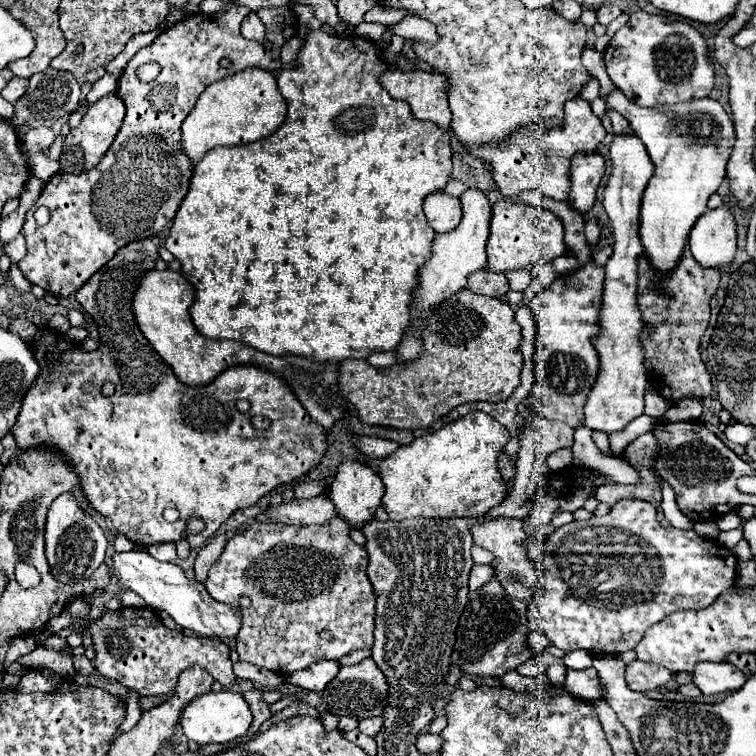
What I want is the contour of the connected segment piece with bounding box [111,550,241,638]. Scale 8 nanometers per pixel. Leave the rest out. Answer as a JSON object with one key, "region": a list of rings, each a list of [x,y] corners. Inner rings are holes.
{"region":[[[131,550],[131,552],[115,552],[111,566],[113,566],[113,574],[125,588],[137,592],[147,606],[171,614],[171,618],[179,626],[195,634],[213,636],[213,638],[235,638],[235,634],[239,632],[241,626],[239,614],[229,604],[215,602],[207,594],[205,586],[197,580],[189,580],[177,564],[159,562],[147,550]]]}

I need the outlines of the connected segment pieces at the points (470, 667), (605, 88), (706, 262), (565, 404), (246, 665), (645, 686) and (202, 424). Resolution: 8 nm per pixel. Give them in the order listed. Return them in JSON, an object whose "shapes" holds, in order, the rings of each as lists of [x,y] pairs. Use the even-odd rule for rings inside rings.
{"shapes":[[[[493,578],[489,584],[469,594],[469,604],[459,618],[457,642],[451,660],[467,676],[501,678],[531,656],[527,634],[527,606],[521,600],[509,598],[497,578]]],[[[585,48],[583,50],[583,64],[591,72],[591,76],[595,76],[599,80],[599,84],[601,84],[601,98],[605,98],[613,90],[611,88],[613,82],[607,76],[607,70],[605,70],[605,64],[603,64],[603,54],[599,54],[597,50]]],[[[727,206],[707,210],[689,232],[693,258],[703,266],[723,268],[737,252],[737,222]]],[[[587,262],[577,270],[557,276],[551,286],[543,288],[531,300],[531,312],[535,320],[535,384],[529,398],[519,404],[519,412],[525,414],[525,406],[541,410],[551,420],[561,420],[569,426],[583,424],[583,406],[599,374],[599,356],[593,338],[599,336],[599,312],[603,296],[605,268],[597,262]]],[[[243,660],[233,664],[233,672],[235,672],[237,678],[247,678],[247,680],[251,680],[251,682],[263,686],[263,688],[277,688],[285,682],[283,676],[279,676],[275,672],[269,672],[265,668],[259,668],[251,662],[243,662]]],[[[633,660],[631,664],[627,664],[627,672],[625,672],[627,686],[631,686],[635,692],[641,694],[665,686],[671,678],[673,672],[667,672],[667,668],[659,668],[659,664],[647,664],[643,660]]],[[[153,236],[153,238],[145,238],[145,240],[137,240],[137,242],[127,244],[127,246],[121,248],[121,250],[119,250],[97,274],[93,274],[93,276],[101,276],[101,278],[95,278],[95,280],[91,278],[91,280],[83,286],[83,288],[99,288],[99,296],[129,298],[129,320],[127,320],[127,316],[125,316],[125,310],[123,310],[123,316],[121,316],[121,306],[119,306],[119,316],[115,314],[115,318],[119,318],[119,320],[113,320],[113,324],[111,324],[111,322],[107,324],[105,334],[99,338],[99,340],[107,340],[107,342],[101,342],[101,344],[99,344],[97,354],[83,352],[77,344],[69,342],[69,338],[65,338],[65,336],[59,334],[59,332],[53,332],[53,330],[39,330],[33,322],[29,322],[29,320],[25,320],[25,318],[17,318],[17,316],[11,318],[9,330],[15,332],[15,334],[19,334],[23,340],[27,340],[27,342],[31,344],[31,348],[33,348],[33,352],[35,352],[35,358],[37,358],[37,362],[39,362],[39,366],[41,366],[41,372],[39,372],[35,384],[31,386],[31,390],[27,392],[27,396],[25,396],[25,400],[23,400],[23,406],[21,406],[21,412],[19,412],[17,422],[15,422],[15,426],[13,426],[11,432],[15,434],[17,446],[23,448],[23,450],[25,450],[25,448],[35,448],[35,446],[45,444],[45,446],[55,446],[59,452],[63,452],[63,454],[67,456],[67,460],[73,464],[75,472],[79,472],[83,492],[87,494],[91,506],[93,506],[101,516],[111,518],[115,530],[117,530],[119,534],[125,534],[131,542],[143,544],[145,548],[147,548],[147,546],[153,546],[153,544],[161,544],[161,542],[177,542],[177,540],[181,540],[181,534],[183,534],[183,530],[185,530],[187,518],[189,518],[189,516],[201,516],[201,518],[205,520],[205,524],[207,524],[205,532],[187,538],[187,542],[191,544],[191,548],[199,548],[199,546],[203,546],[211,536],[215,536],[217,528],[219,528],[235,510],[243,510],[243,508],[249,508],[249,506],[257,504],[265,494],[269,494],[269,492],[275,490],[277,486],[295,482],[295,480],[299,480],[301,476],[305,476],[309,470],[313,470],[313,468],[321,462],[321,458],[325,456],[327,438],[325,438],[325,434],[323,434],[323,428],[317,426],[317,424],[309,418],[309,414],[305,412],[305,408],[303,408],[303,406],[299,404],[299,400],[289,392],[289,388],[283,384],[283,380],[279,380],[277,376],[273,376],[271,372],[267,372],[267,370],[263,370],[263,368],[257,370],[257,368],[253,368],[253,366],[233,366],[233,368],[225,370],[221,376],[217,376],[217,380],[213,380],[211,384],[201,386],[201,388],[191,388],[191,386],[185,386],[183,382],[179,382],[179,378],[175,376],[175,372],[171,370],[171,366],[155,352],[155,348],[149,344],[149,340],[145,340],[143,332],[141,332],[139,326],[137,326],[135,314],[131,312],[133,296],[135,296],[135,292],[137,292],[137,286],[139,286],[139,282],[141,282],[141,276],[145,276],[147,272],[155,270],[155,262],[157,262],[157,258],[159,258],[159,248],[161,248],[161,244],[163,244],[163,242],[161,242],[159,236]],[[105,382],[113,382],[113,384],[115,384],[115,394],[113,394],[111,398],[107,398],[107,396],[101,394],[101,384],[105,384]],[[237,400],[249,400],[251,412],[249,412],[249,414],[241,414],[241,412],[235,408],[235,402],[237,402]],[[257,414],[269,418],[271,426],[265,428],[265,430],[253,428],[251,416],[257,416]],[[165,508],[175,508],[175,510],[179,510],[179,520],[167,522],[167,520],[163,518],[163,510],[165,510]]]]}

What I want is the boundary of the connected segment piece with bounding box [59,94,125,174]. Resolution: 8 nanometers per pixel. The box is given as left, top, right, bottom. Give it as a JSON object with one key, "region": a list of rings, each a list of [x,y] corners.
{"region":[[[107,94],[99,102],[89,106],[83,116],[83,122],[77,128],[73,128],[65,138],[63,152],[59,158],[61,172],[79,174],[83,170],[97,166],[99,160],[103,158],[103,154],[107,152],[107,148],[111,146],[111,142],[115,140],[115,136],[123,124],[123,118],[125,118],[125,104],[123,104],[123,100],[119,100],[117,94]]]}

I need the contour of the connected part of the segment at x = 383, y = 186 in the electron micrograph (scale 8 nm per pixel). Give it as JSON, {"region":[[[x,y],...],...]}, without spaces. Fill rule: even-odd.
{"region":[[[311,30],[307,36],[305,36],[305,42],[297,54],[297,60],[285,68],[279,76],[277,76],[277,86],[279,86],[279,92],[281,96],[287,100],[287,116],[285,116],[285,122],[277,128],[277,132],[273,132],[271,136],[267,138],[261,138],[257,142],[249,142],[249,144],[243,144],[243,146],[217,146],[213,150],[209,150],[203,160],[195,166],[195,172],[193,172],[193,178],[191,178],[191,188],[187,192],[187,196],[183,198],[183,204],[179,206],[177,214],[175,214],[175,220],[173,220],[173,226],[171,226],[171,232],[169,232],[169,238],[165,240],[165,248],[181,262],[181,270],[185,274],[185,278],[195,286],[195,304],[191,306],[191,318],[193,318],[193,324],[195,328],[211,338],[211,340],[239,340],[247,346],[253,346],[255,350],[261,350],[261,352],[267,352],[267,354],[303,354],[303,356],[311,356],[315,358],[317,362],[341,362],[349,356],[349,352],[355,352],[355,350],[393,350],[401,338],[403,338],[403,332],[405,328],[409,326],[409,302],[411,302],[411,292],[415,290],[415,276],[419,276],[419,268],[423,268],[423,264],[427,264],[427,258],[431,258],[431,240],[435,238],[435,232],[431,230],[431,226],[425,222],[425,214],[423,214],[423,200],[429,196],[429,194],[435,194],[435,192],[441,192],[445,188],[445,184],[449,182],[449,176],[451,176],[451,142],[449,142],[449,134],[443,132],[439,126],[435,126],[433,122],[421,122],[413,116],[411,108],[407,102],[401,102],[401,100],[395,100],[389,96],[389,92],[379,84],[379,76],[387,70],[389,66],[383,62],[381,58],[381,50],[377,48],[377,44],[373,40],[367,40],[367,38],[361,38],[361,36],[337,36],[337,34],[327,34],[325,30]]]}

